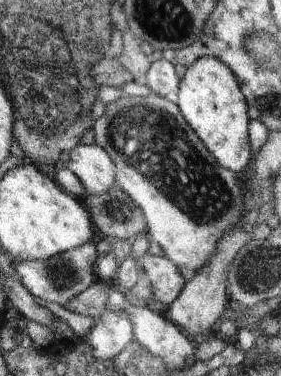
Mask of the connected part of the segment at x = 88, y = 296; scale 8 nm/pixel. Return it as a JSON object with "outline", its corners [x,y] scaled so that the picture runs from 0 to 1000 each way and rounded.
{"outline":[[[345,742],[313,769],[249,795],[228,811],[228,822],[281,838],[342,846],[377,827],[377,806],[391,795],[384,790],[384,755]]]}

